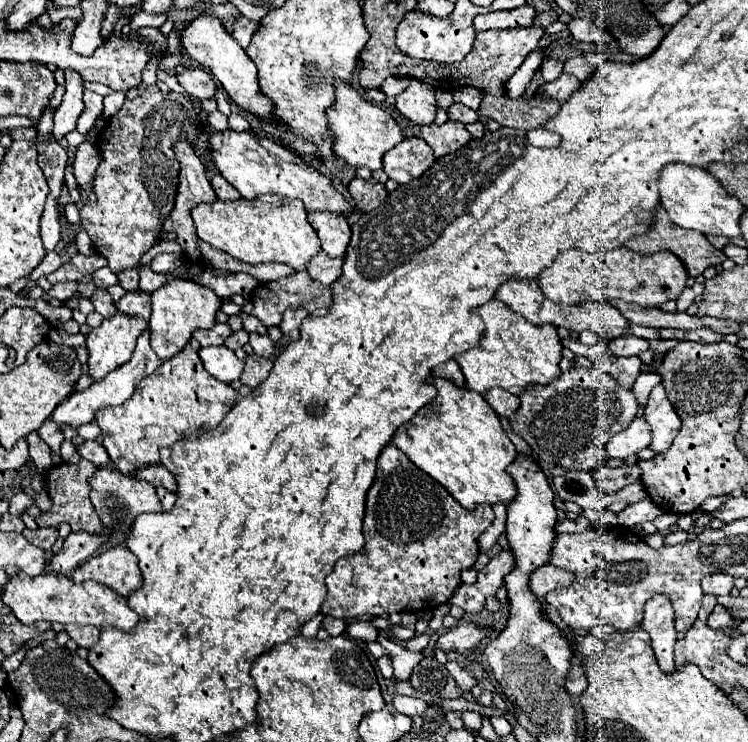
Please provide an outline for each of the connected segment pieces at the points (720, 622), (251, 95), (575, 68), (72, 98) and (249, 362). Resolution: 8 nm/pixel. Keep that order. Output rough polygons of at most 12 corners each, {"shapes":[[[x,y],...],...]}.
{"shapes":[[[716,606],[708,616],[710,628],[732,626],[732,616],[724,606]],[[216,16],[186,26],[182,46],[242,110],[276,122],[256,66]],[[582,54],[566,60],[564,72],[586,80],[606,62],[602,54]],[[66,70],[66,94],[52,134],[66,136],[84,110],[80,74]],[[246,356],[240,382],[256,388],[268,378],[272,360]]]}

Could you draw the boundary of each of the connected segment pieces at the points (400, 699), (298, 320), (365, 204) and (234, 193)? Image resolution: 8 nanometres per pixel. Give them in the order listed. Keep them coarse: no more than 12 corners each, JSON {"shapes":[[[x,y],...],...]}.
{"shapes":[[[396,694],[392,706],[410,718],[422,716],[428,708],[420,698]],[[286,310],[280,330],[290,340],[300,338],[306,310]],[[354,178],[352,198],[364,212],[384,202],[388,190],[378,180]],[[220,174],[210,184],[220,200],[238,200],[238,190]]]}

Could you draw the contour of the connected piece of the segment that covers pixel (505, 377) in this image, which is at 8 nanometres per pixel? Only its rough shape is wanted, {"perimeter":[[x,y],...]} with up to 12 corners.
{"perimeter":[[500,300],[476,308],[486,340],[456,356],[470,390],[518,396],[560,376],[552,324]]}

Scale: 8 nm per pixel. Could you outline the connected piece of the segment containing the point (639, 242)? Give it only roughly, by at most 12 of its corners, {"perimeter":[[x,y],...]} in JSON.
{"perimeter":[[656,208],[650,230],[624,246],[670,250],[688,274],[700,276],[726,260],[704,234],[684,230]]}

